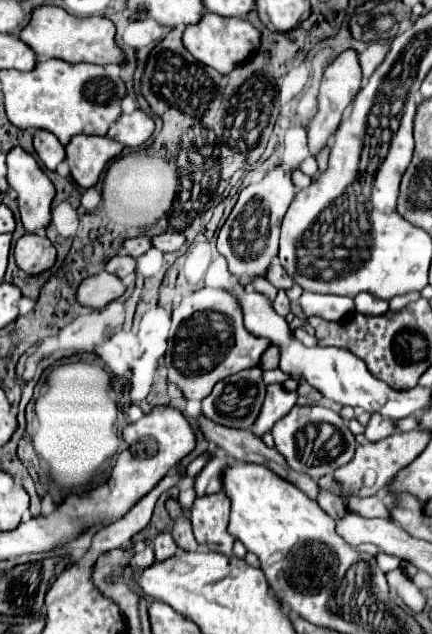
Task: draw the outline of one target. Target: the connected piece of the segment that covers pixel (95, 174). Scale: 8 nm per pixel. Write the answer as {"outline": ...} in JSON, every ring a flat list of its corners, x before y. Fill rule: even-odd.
{"outline":[[76,135,66,147,66,161,72,171,72,179,88,189,94,187,104,171,106,163,122,153,124,145,108,137]]}

